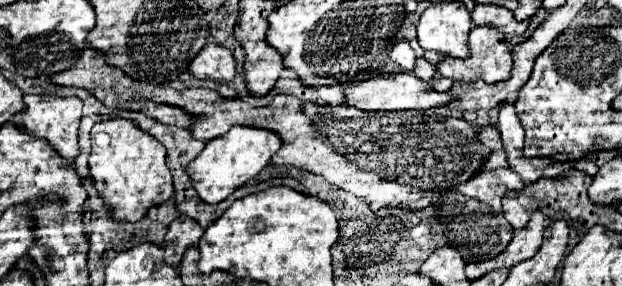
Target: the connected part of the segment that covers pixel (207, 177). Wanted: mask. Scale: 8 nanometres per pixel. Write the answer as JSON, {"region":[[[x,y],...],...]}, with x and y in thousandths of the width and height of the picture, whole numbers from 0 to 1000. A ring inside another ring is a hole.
{"region":[[[375,441],[365,469],[349,476],[330,503],[323,538],[307,559],[297,580],[297,601],[307,622],[310,657],[317,664],[317,685],[333,713],[352,713],[359,706],[375,664],[391,650],[397,629],[413,615],[436,559],[436,545],[452,517],[452,483],[432,455],[413,455],[413,448],[391,448]]]}

